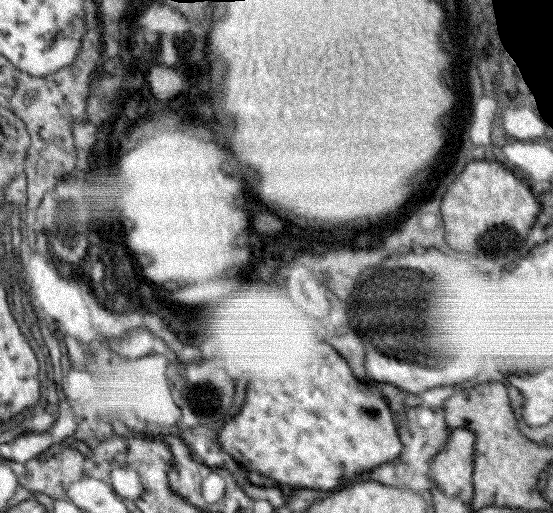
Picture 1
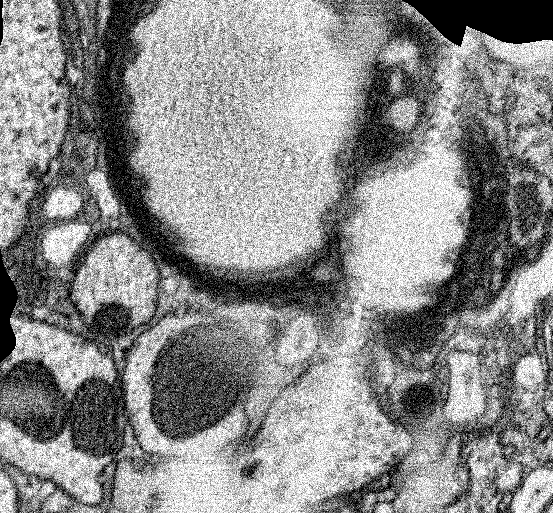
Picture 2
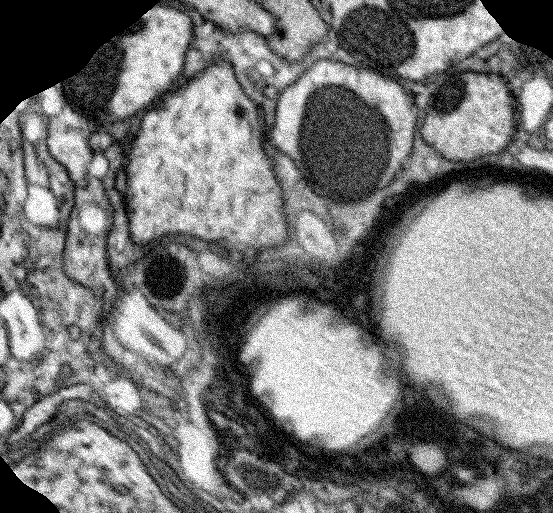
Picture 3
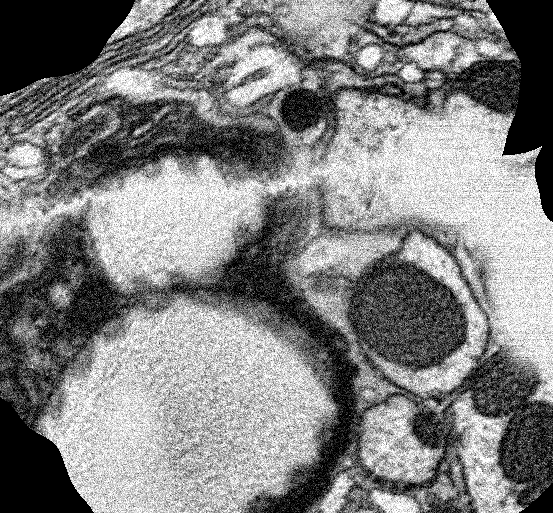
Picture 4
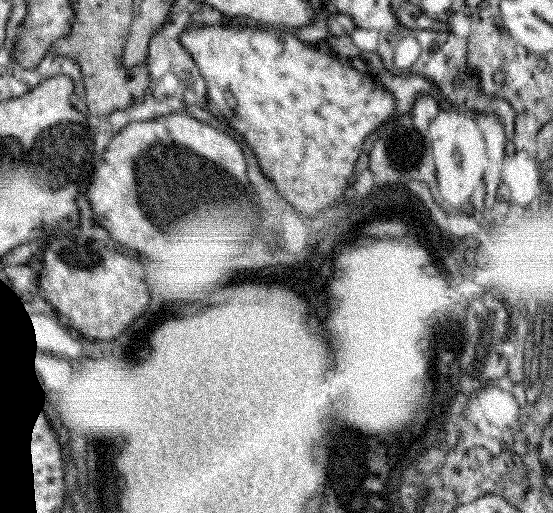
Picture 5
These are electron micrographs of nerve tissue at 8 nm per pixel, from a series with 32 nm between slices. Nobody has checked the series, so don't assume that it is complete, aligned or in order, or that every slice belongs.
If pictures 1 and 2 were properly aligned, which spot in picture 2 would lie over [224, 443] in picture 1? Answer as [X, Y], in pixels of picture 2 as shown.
[409, 445]

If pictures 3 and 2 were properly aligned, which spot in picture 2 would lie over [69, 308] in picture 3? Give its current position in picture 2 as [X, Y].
[492, 468]

